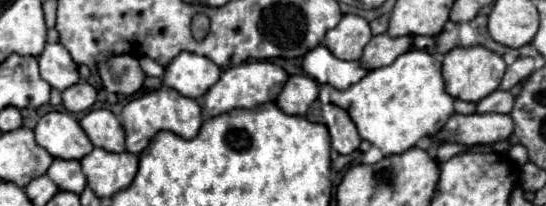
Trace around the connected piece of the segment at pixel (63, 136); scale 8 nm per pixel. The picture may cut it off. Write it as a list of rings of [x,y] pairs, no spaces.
[[[49,112],[35,126],[35,142],[43,146],[53,158],[81,160],[93,150],[91,140],[79,122],[67,112]]]

